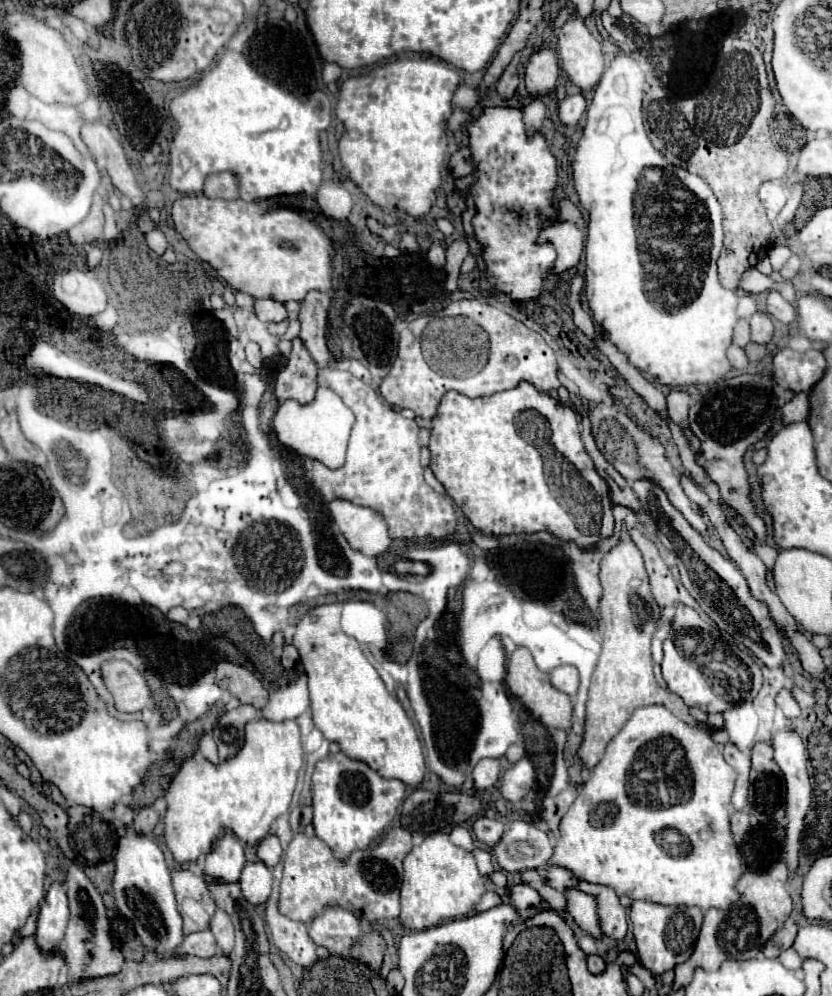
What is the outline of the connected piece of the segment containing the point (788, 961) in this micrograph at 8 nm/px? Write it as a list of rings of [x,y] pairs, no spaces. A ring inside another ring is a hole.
[[[793,949],[783,951],[783,953],[781,953],[781,957],[779,957],[779,961],[781,961],[787,969],[793,969],[793,971],[797,971],[797,969],[801,967],[801,957],[799,957]]]

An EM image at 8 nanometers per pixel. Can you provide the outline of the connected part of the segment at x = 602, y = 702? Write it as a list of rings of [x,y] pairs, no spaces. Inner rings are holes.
[[[623,527],[619,543],[603,555],[599,581],[603,587],[601,597],[601,623],[603,623],[603,651],[599,655],[597,667],[593,671],[589,699],[587,699],[587,721],[583,745],[579,757],[587,769],[595,767],[605,753],[609,741],[621,731],[625,721],[637,707],[645,705],[665,705],[679,719],[689,725],[699,725],[691,715],[683,699],[669,689],[661,689],[653,677],[653,659],[651,659],[651,635],[655,621],[661,615],[659,605],[651,597],[649,577],[643,565],[641,551],[631,541],[627,527]]]

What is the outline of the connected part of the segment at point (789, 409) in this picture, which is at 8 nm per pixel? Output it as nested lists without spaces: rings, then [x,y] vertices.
[[[797,393],[783,409],[783,423],[795,423],[795,421],[805,421],[809,417],[809,395],[807,393]]]

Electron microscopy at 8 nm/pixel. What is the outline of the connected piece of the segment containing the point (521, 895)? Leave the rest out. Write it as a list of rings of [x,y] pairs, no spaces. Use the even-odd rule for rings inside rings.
[[[521,883],[511,889],[511,903],[515,905],[515,909],[523,911],[527,907],[537,907],[541,903],[541,895],[533,887]]]

